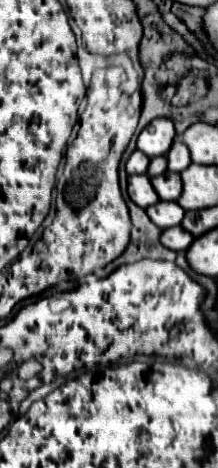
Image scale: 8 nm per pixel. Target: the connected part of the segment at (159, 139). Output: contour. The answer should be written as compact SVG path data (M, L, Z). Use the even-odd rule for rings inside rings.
M166 117L154 119L138 137L138 149L142 153L146 153L148 157L158 157L158 155L166 155L168 149L172 147L176 137L174 131L174 123Z

